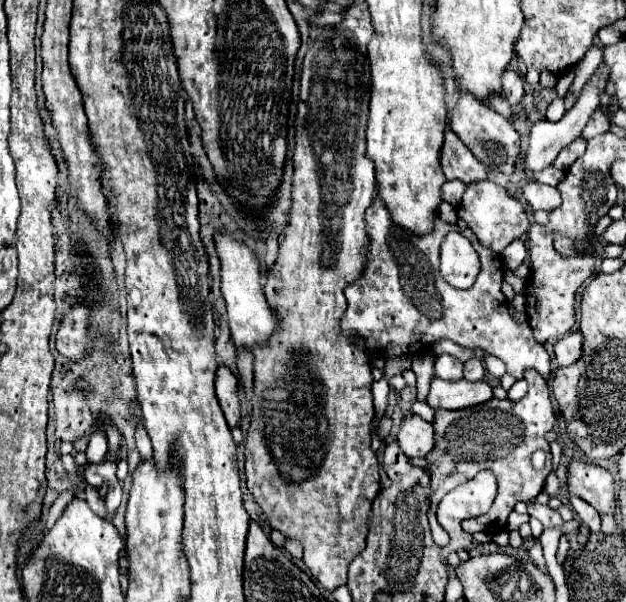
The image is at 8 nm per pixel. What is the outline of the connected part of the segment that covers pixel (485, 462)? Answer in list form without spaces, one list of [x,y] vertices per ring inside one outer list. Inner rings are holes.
[[[527,370],[525,376],[531,376],[531,392],[525,394],[519,402],[507,400],[489,400],[473,408],[463,410],[435,410],[435,448],[427,456],[431,468],[427,470],[431,476],[431,500],[429,500],[429,526],[437,546],[447,546],[449,534],[439,526],[435,510],[439,500],[457,488],[459,484],[471,480],[479,470],[493,470],[499,482],[497,498],[483,518],[465,520],[461,526],[465,532],[485,532],[489,536],[503,532],[507,528],[507,518],[513,512],[517,502],[531,502],[543,490],[545,478],[551,472],[551,454],[549,444],[543,434],[552,430],[556,422],[556,414],[551,402],[551,394],[543,376],[535,374],[535,370]],[[535,450],[543,450],[547,454],[545,466],[535,470],[531,466],[531,454]]]

